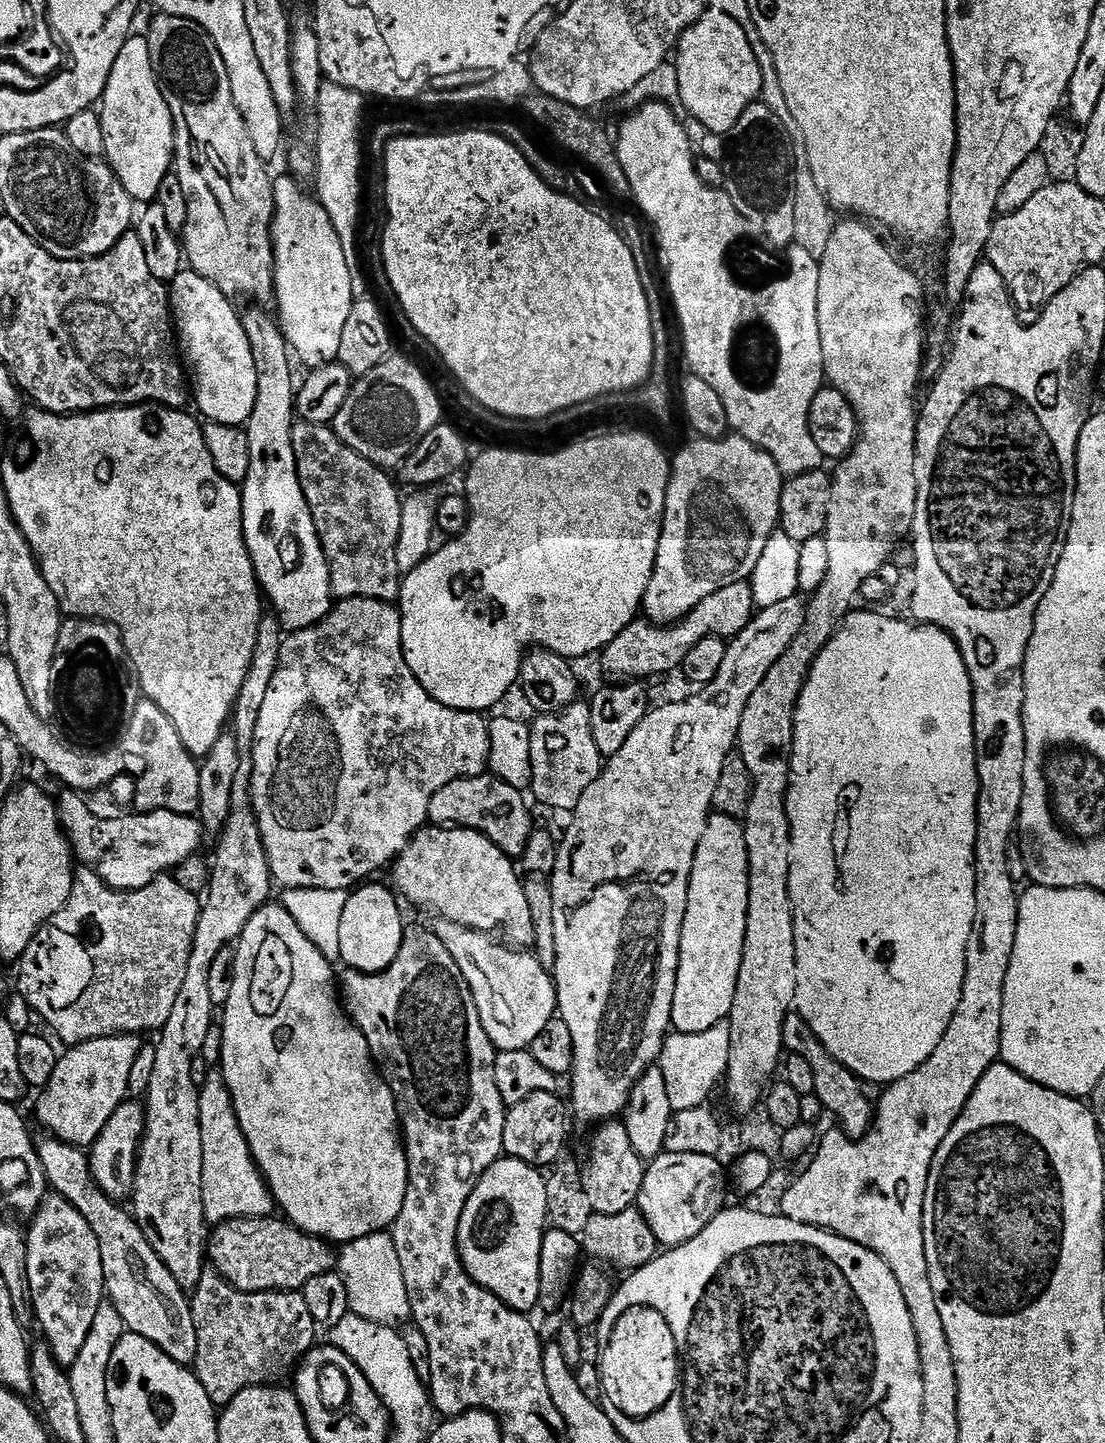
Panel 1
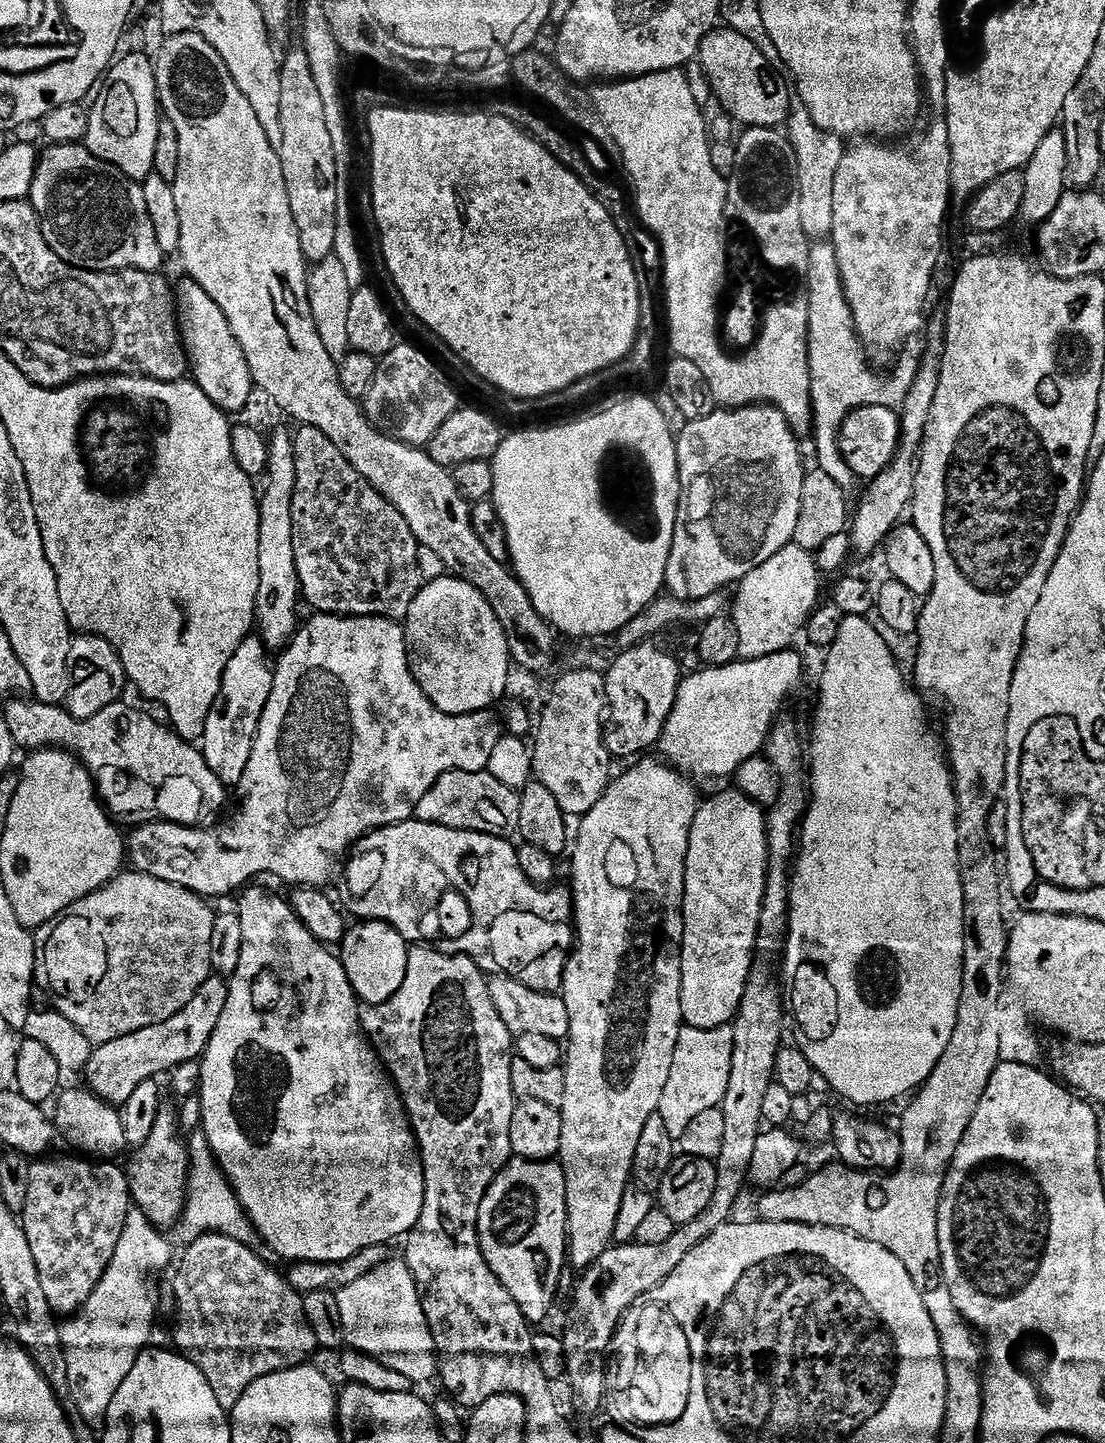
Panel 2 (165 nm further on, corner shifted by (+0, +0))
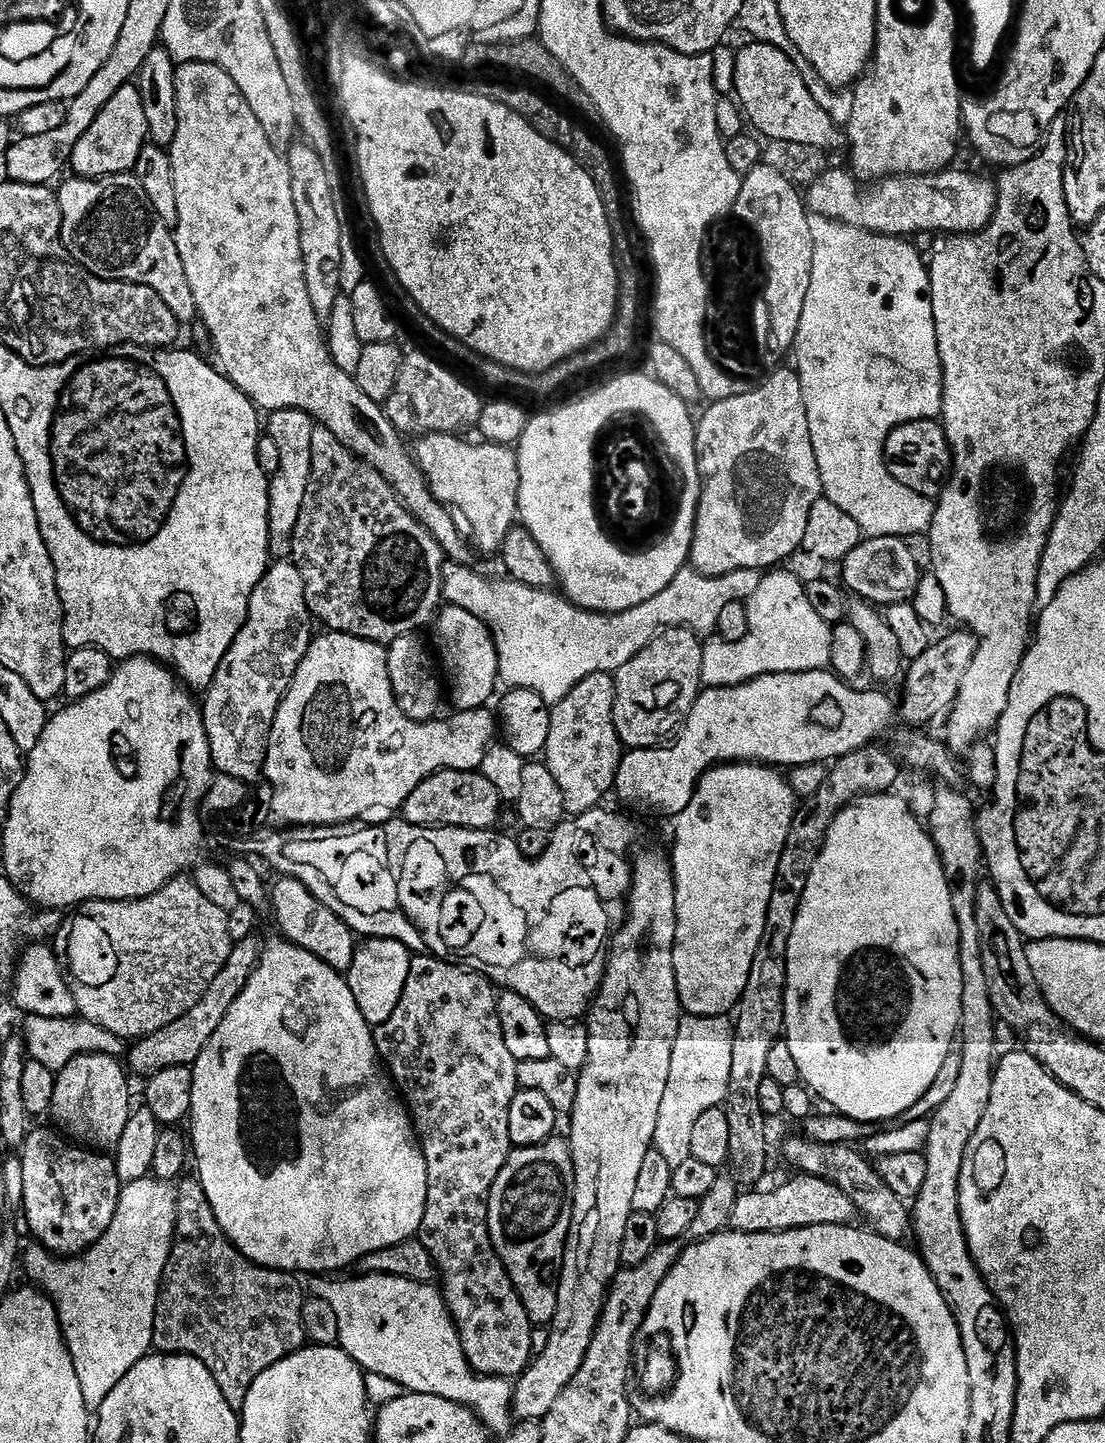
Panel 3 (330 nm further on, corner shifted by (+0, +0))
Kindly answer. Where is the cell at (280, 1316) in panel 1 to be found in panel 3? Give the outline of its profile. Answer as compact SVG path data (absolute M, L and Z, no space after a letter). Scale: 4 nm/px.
M200 1183L183 1184L179 1185L176 1193L176 1237L172 1239L172 1253L169 1254L168 1261L164 1267L164 1277L160 1283L160 1296L156 1299L152 1346L160 1354L179 1354L198 1358L198 1362L202 1362L202 1366L206 1366L206 1370L210 1370L210 1374L214 1374L214 1382L218 1382L218 1386L222 1390L222 1398L226 1398L226 1402L230 1402L232 1408L240 1410L244 1407L246 1394L250 1390L254 1378L258 1378L258 1374L262 1374L262 1370L282 1362L282 1358L286 1358L300 1348L305 1347L306 1337L304 1323L302 1322L302 1306L306 1296L302 1291L302 1284L296 1281L299 1279L293 1273L275 1272L272 1268L264 1268L261 1264L255 1264L253 1260L246 1259L226 1238L222 1226L218 1226L218 1218L214 1218L214 1210L210 1206L210 1202L206 1198Z

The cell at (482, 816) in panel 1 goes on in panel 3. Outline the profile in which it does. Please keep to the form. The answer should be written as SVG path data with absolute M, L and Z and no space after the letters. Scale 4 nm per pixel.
M435 772L426 778L406 798L402 816L407 823L425 826L443 826L446 828L479 828L488 830L500 816L502 801L498 790L485 776L475 772Z

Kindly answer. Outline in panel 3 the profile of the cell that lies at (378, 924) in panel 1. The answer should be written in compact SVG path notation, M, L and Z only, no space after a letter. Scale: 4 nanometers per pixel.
M381 936L365 939L357 947L346 979L354 994L354 1002L358 1002L358 1010L362 1010L362 1018L366 1018L368 1024L381 1024L394 1014L402 998L402 990L406 990L406 978L410 978L412 958L413 953L402 942Z

